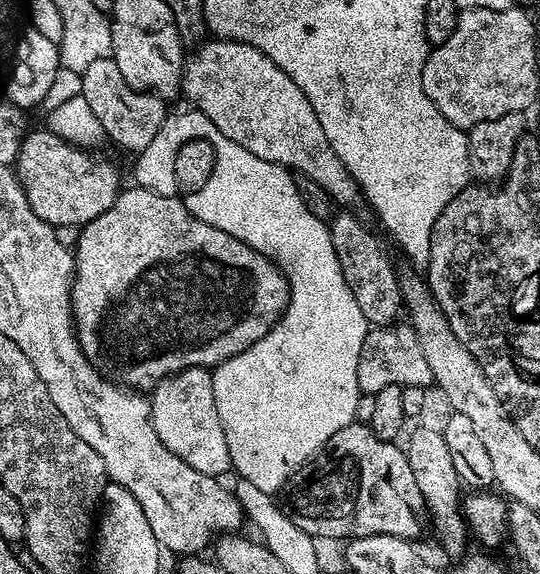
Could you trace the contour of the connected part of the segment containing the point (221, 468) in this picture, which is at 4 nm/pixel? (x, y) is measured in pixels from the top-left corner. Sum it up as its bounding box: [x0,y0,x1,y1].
[150,366,231,478]

